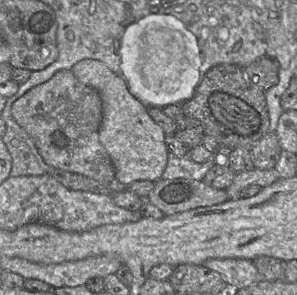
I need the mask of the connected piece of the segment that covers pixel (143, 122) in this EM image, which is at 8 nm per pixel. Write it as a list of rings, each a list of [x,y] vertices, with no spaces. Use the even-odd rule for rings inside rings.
[[[93,59],[77,62],[71,71],[82,84],[95,89],[100,95],[103,116],[99,140],[114,166],[115,179],[125,185],[142,180],[157,182],[162,179],[169,157],[166,134],[149,116],[147,107],[130,93],[125,80],[101,61]]]

